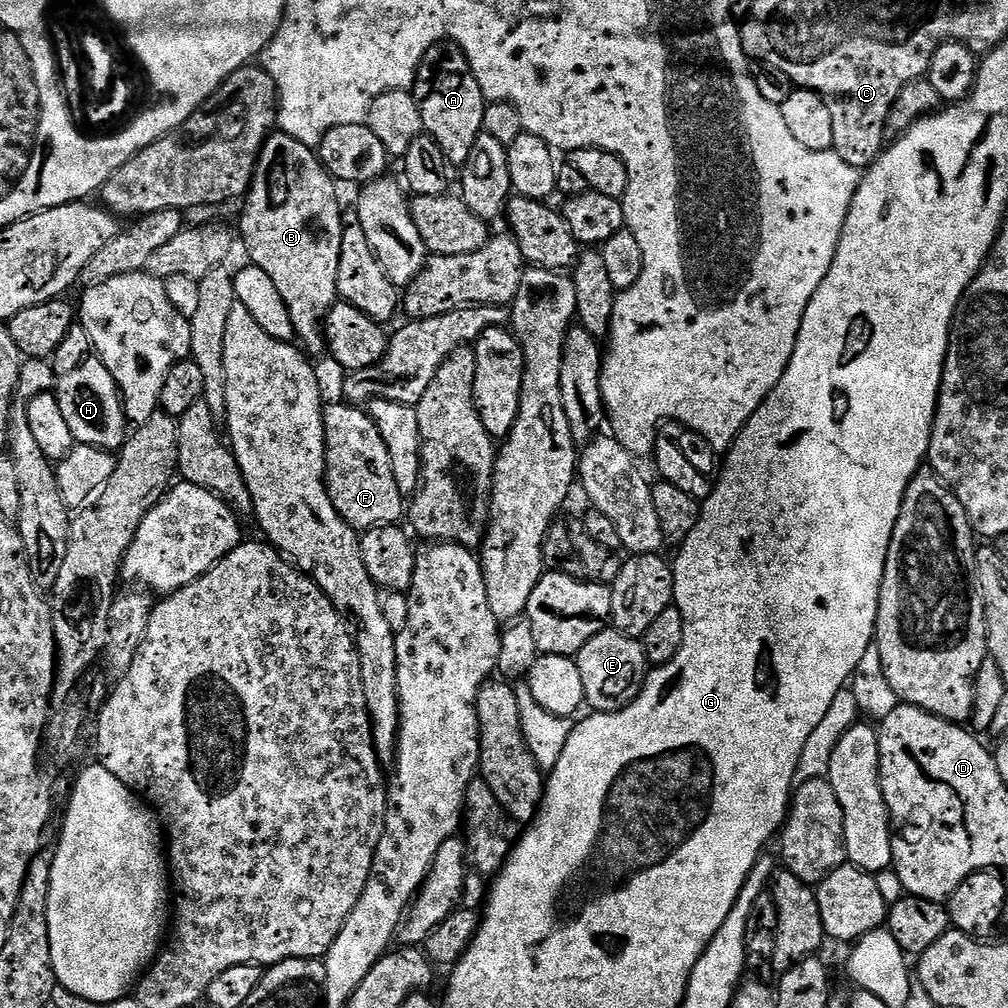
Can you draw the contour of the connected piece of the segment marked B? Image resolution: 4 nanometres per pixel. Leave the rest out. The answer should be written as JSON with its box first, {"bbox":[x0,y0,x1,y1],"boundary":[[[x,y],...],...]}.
{"bbox":[238,130,346,358],"boundary":[[[279,130],[273,131],[260,151],[246,197],[248,205],[240,216],[240,232],[238,228],[239,239],[240,236],[244,239],[244,248],[248,251],[247,259],[270,274],[278,294],[282,294],[282,302],[286,302],[286,310],[290,310],[290,322],[294,322],[299,347],[312,358],[325,355],[324,319],[338,300],[338,258],[342,254],[342,230],[346,220],[340,217],[336,188],[337,181],[324,169],[313,149],[298,142],[298,138],[290,138]]]}

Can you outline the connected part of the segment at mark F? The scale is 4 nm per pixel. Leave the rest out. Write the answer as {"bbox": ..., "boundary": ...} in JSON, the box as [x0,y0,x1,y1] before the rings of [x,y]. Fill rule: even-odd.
{"bbox":[324,403,406,530],"boundary":[[[329,403],[324,410],[330,502],[334,502],[334,510],[338,510],[351,528],[367,530],[384,524],[399,525],[406,516],[406,498],[398,490],[394,466],[390,466],[390,450],[386,450],[386,442],[382,442],[378,426],[363,407],[339,403]]]}

